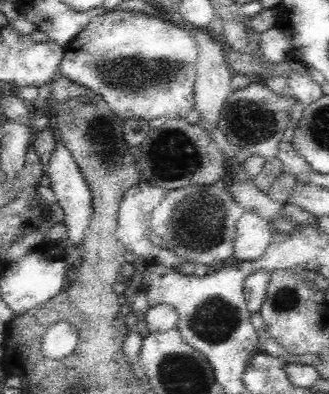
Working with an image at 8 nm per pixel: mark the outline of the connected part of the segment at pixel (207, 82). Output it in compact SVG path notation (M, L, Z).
M187 25L185 27L186 29L190 29L190 34L195 37L198 44L197 75L193 89L194 109L198 111L199 119L216 122L223 103L226 101L228 95L230 95L230 82L234 75L232 69L228 67L228 62L226 62L226 54L224 54L226 45L223 39L212 34L209 27L206 29L198 29Z

